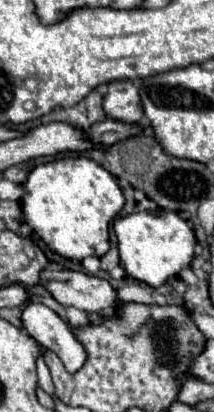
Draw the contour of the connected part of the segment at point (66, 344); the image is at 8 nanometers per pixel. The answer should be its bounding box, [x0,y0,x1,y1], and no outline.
[22,304,86,372]

